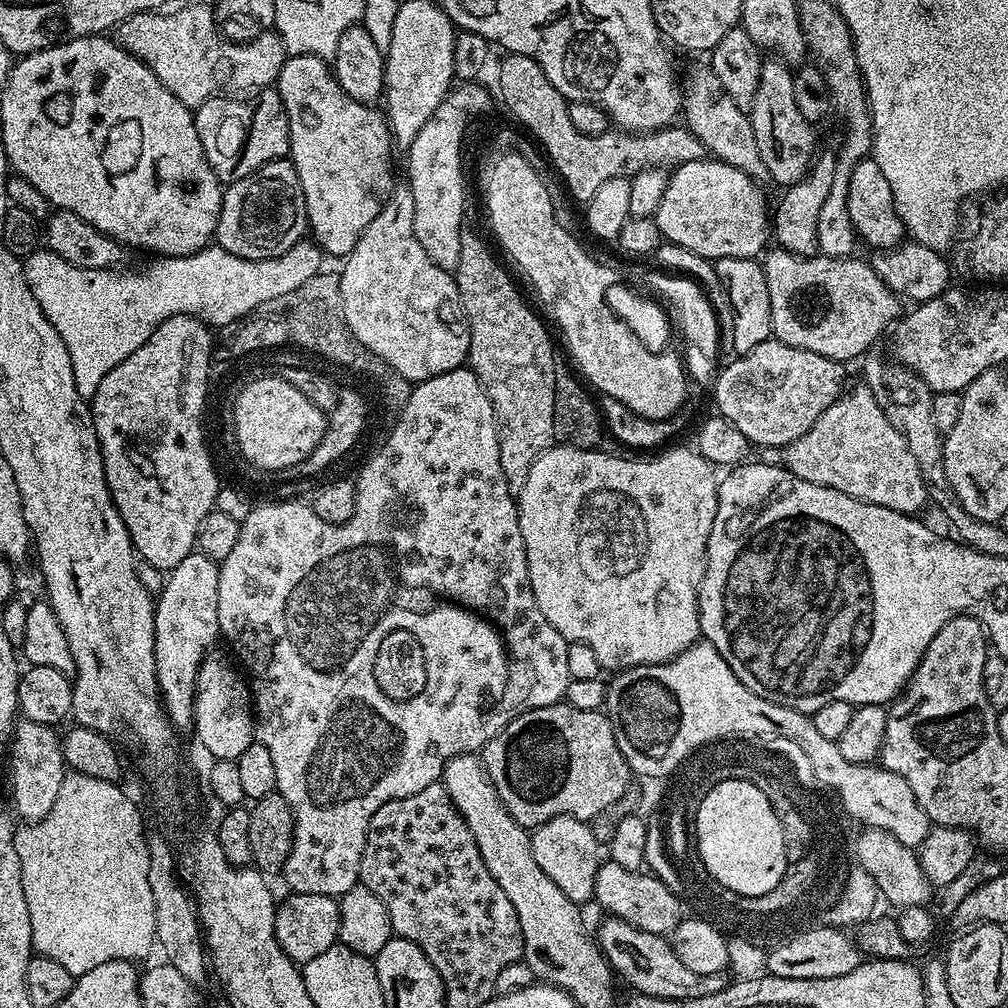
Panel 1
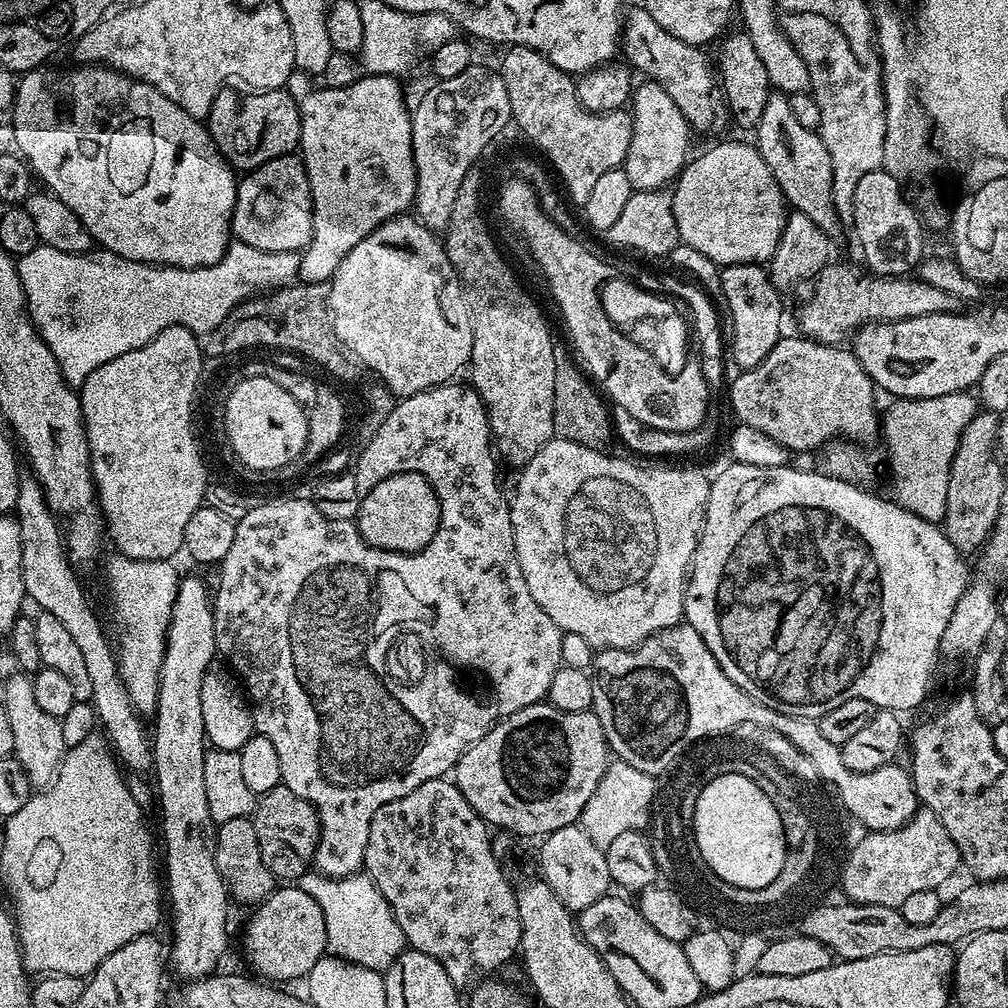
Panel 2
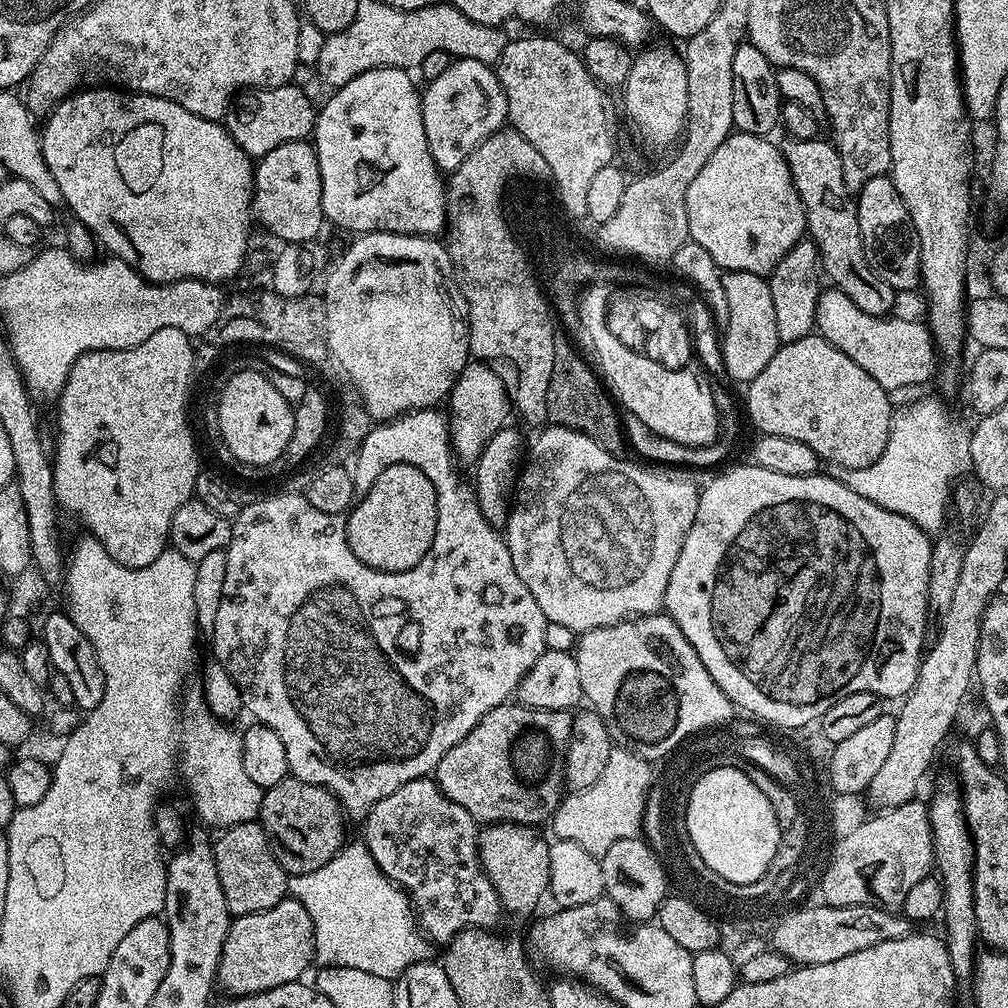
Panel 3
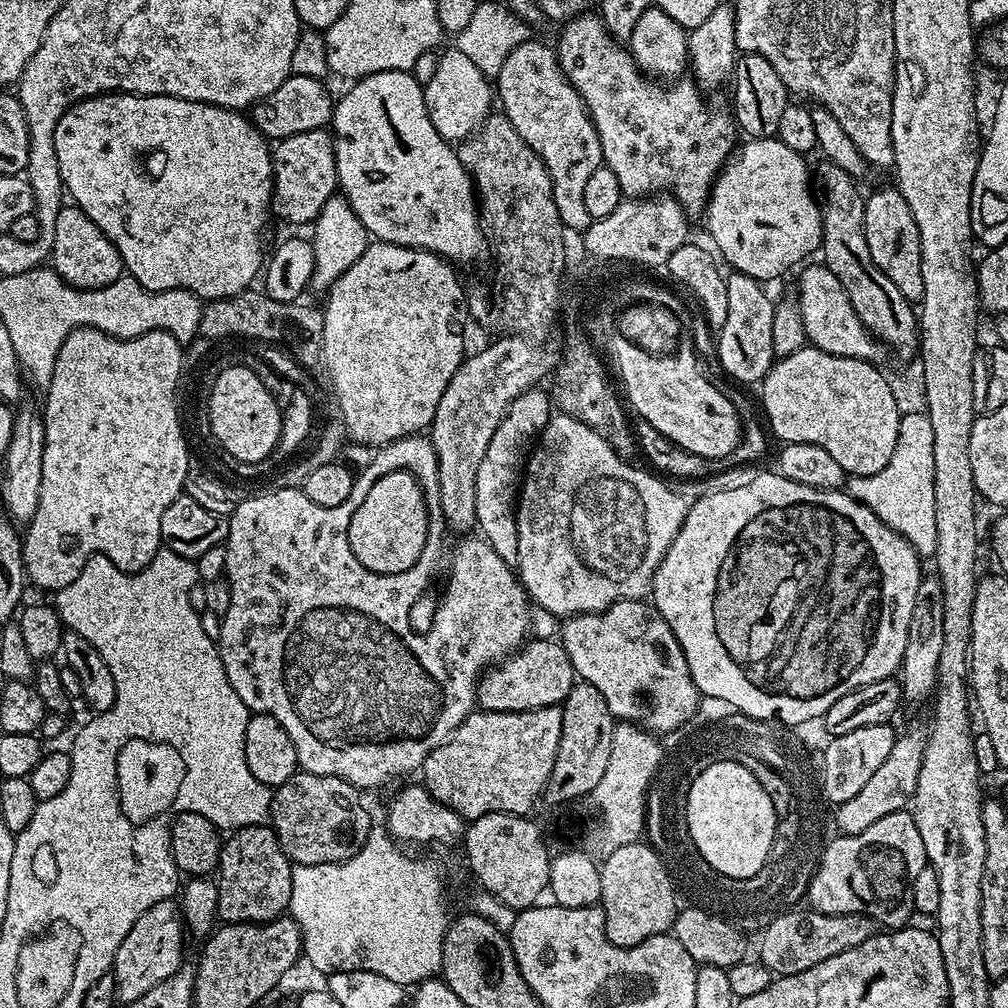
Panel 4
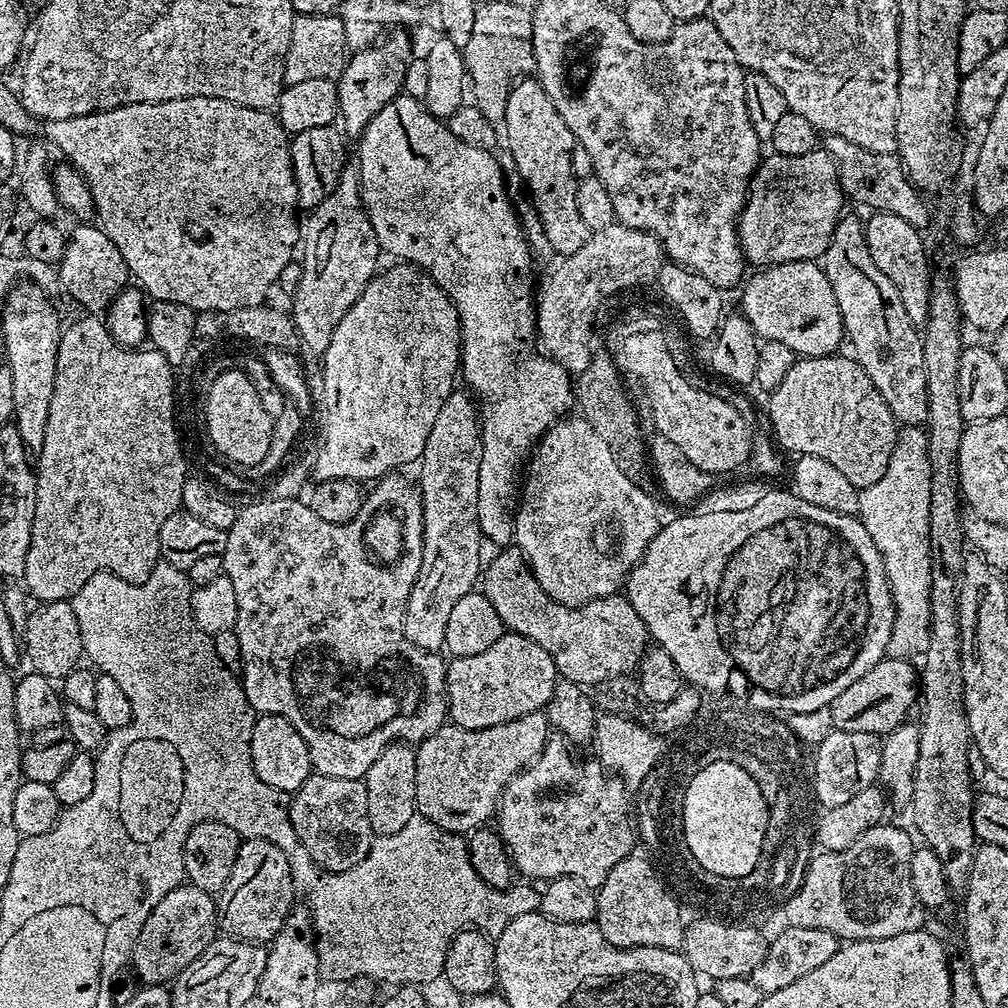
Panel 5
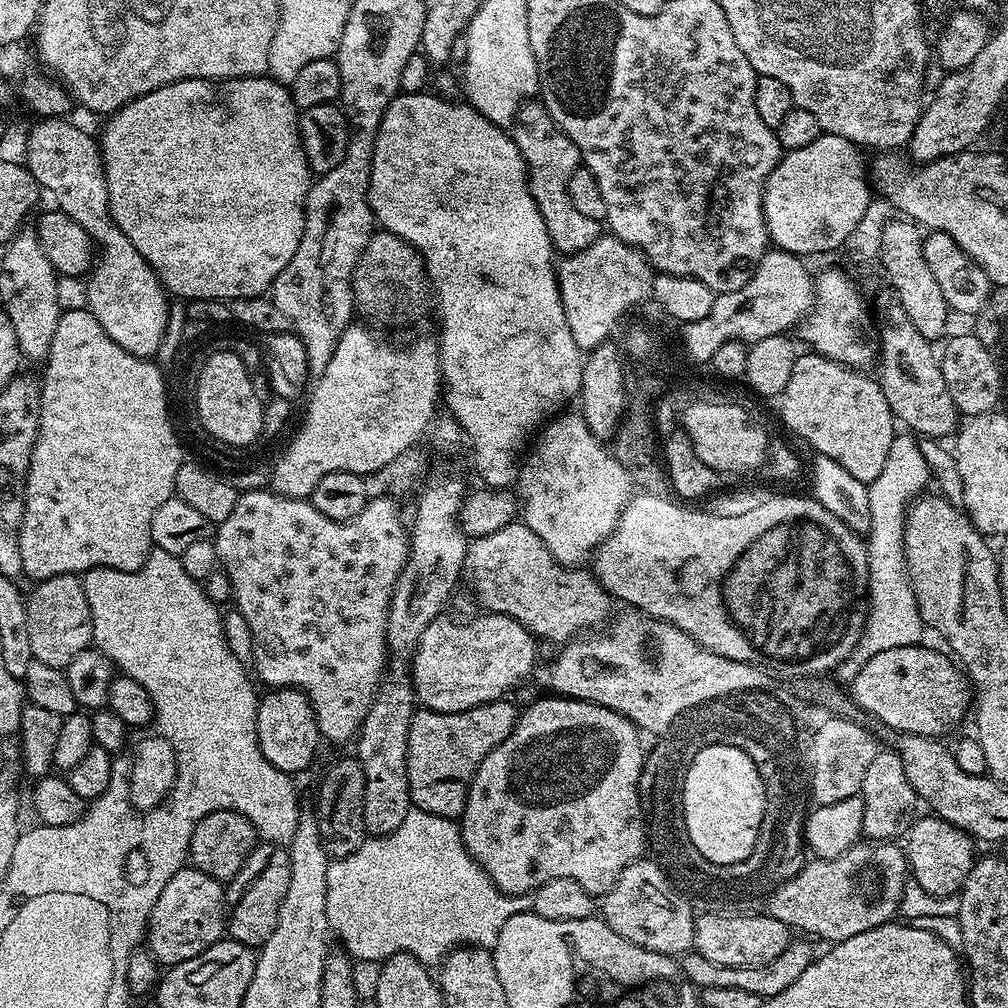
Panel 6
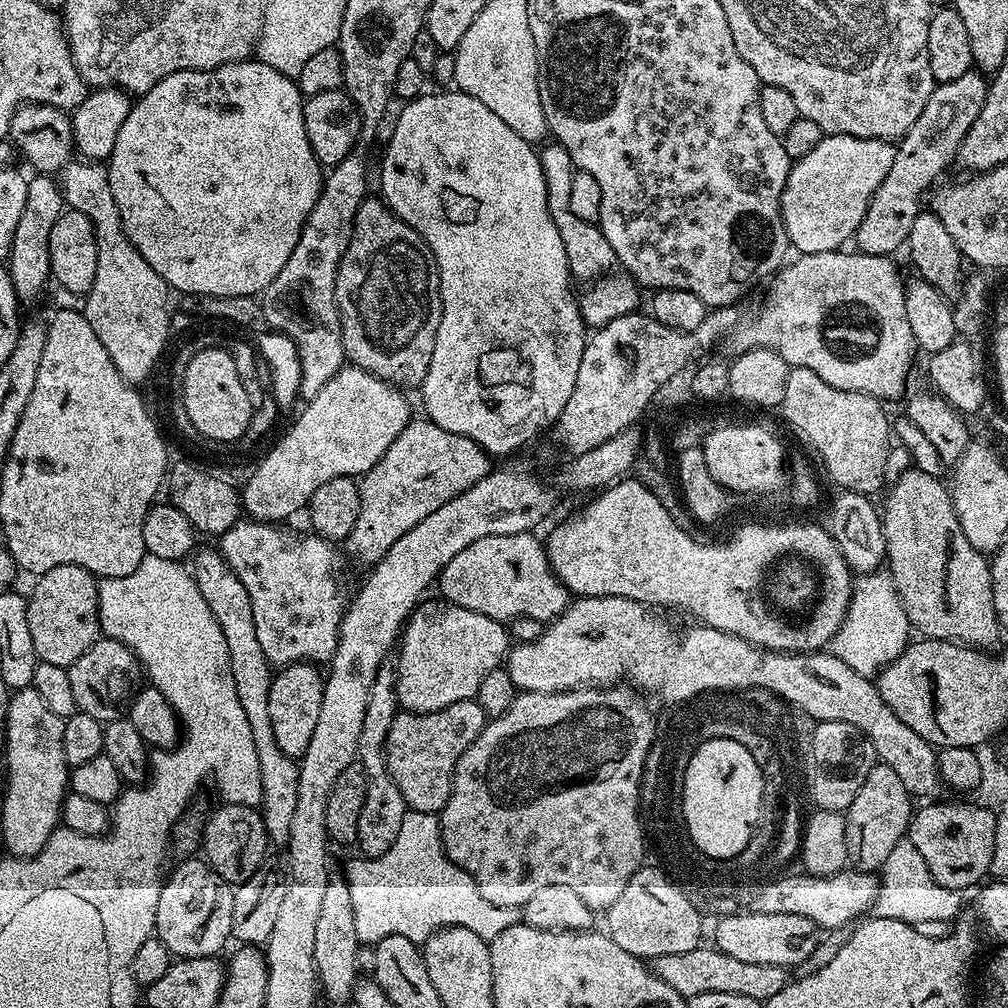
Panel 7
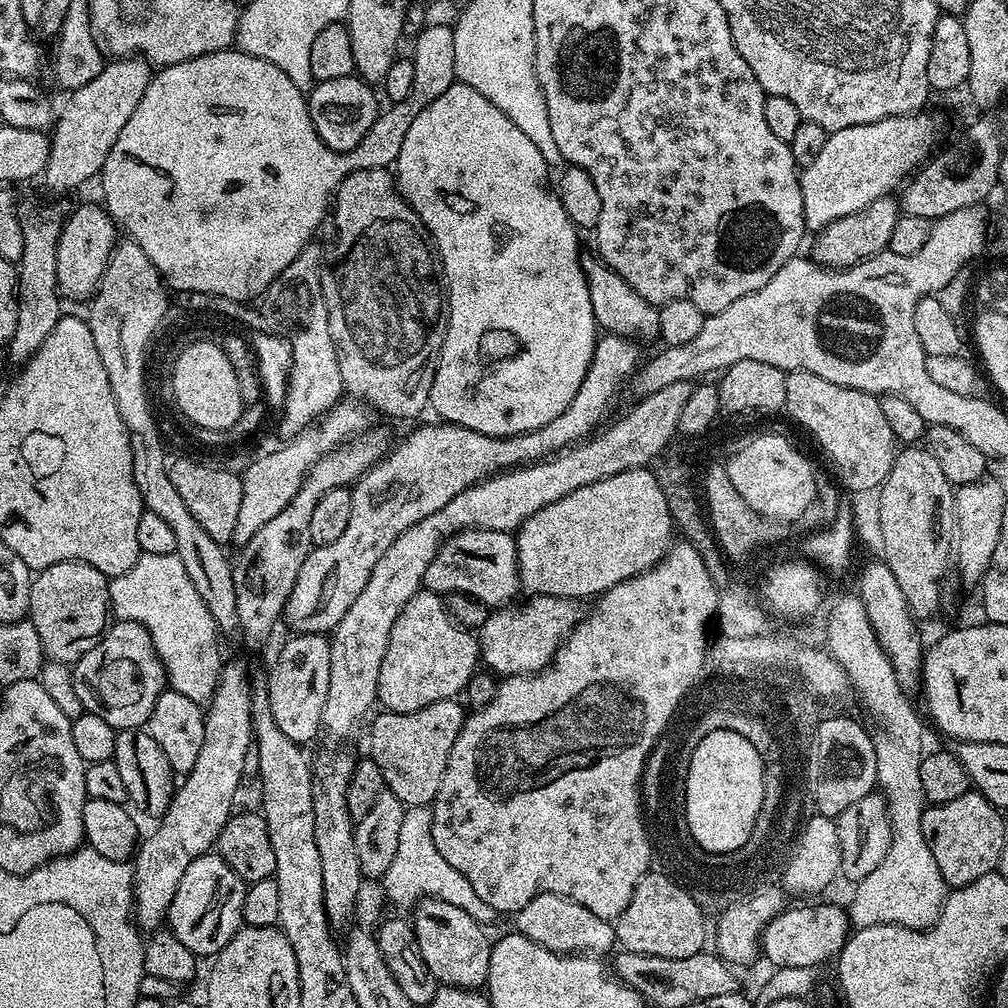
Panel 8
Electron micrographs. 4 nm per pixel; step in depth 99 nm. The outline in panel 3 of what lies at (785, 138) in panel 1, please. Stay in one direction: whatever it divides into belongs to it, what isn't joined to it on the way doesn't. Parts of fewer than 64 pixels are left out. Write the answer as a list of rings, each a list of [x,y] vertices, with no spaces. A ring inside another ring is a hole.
[[[828,138],[815,140],[787,141],[782,151],[790,166],[790,174],[794,178],[794,186],[798,190],[798,198],[804,207],[804,222],[807,235],[816,244],[820,252],[820,263],[825,277],[828,276],[833,285],[858,306],[858,310],[866,310],[866,314],[887,317],[888,312],[896,304],[898,293],[890,287],[870,266],[866,258],[866,250],[862,246],[862,230],[858,230],[856,202],[853,193],[846,186],[846,178],[842,174],[842,160],[835,143]]]

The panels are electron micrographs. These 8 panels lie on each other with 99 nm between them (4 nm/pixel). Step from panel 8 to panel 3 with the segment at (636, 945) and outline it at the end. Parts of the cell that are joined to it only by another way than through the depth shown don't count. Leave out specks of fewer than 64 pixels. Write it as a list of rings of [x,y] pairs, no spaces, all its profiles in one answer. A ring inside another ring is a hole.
[[[643,839],[622,840],[599,857],[604,879],[604,891],[620,907],[625,921],[648,922],[659,913],[660,904],[669,895],[670,877]]]

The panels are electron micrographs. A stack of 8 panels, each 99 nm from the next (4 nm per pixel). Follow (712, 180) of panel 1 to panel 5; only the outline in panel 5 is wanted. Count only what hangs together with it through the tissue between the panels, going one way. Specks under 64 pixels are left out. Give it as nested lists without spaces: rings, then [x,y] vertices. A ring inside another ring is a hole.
[[[817,150],[801,156],[772,154],[769,157],[769,160],[768,157],[761,159],[740,212],[738,231],[745,261],[756,264],[752,266],[794,260],[819,261],[830,246],[846,203],[832,155]]]

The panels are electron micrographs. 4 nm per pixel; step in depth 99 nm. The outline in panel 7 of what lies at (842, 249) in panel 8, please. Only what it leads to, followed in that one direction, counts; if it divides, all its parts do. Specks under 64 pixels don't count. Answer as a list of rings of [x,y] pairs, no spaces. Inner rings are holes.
[[[976,70],[962,74],[962,78],[954,78],[954,82],[936,84],[933,87],[926,106],[922,106],[922,114],[918,114],[914,126],[910,126],[910,130],[906,130],[906,134],[900,137],[896,144],[894,166],[890,166],[890,174],[886,174],[882,186],[878,186],[878,190],[874,190],[870,198],[866,214],[854,237],[855,247],[859,251],[871,256],[891,257],[896,254],[892,252],[898,251],[899,248],[901,251],[907,245],[910,226],[914,226],[914,218],[918,218],[918,214],[922,211],[920,199],[923,198],[924,191],[926,196],[929,189],[941,179],[939,176],[948,167],[953,167],[958,150],[962,146],[962,138],[966,138],[970,126],[974,126],[974,118],[978,118],[978,113],[982,110],[982,102],[986,102],[987,93],[988,80]]]

